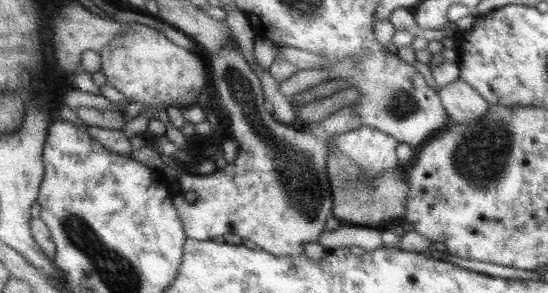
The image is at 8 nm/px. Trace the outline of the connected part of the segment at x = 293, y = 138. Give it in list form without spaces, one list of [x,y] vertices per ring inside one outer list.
[[[236,42],[227,44],[220,52],[211,54],[209,66],[212,68],[212,83],[217,92],[216,100],[225,108],[229,116],[230,128],[239,149],[234,161],[223,170],[200,175],[183,172],[178,181],[180,191],[193,190],[197,194],[195,202],[190,202],[184,195],[174,194],[173,205],[180,216],[187,238],[194,240],[212,239],[224,233],[236,233],[242,238],[252,240],[258,247],[276,256],[299,256],[304,253],[306,243],[317,242],[320,233],[327,230],[328,216],[333,213],[333,198],[327,175],[327,140],[361,127],[361,118],[349,107],[328,115],[324,121],[310,132],[280,123],[273,117],[262,94],[261,82],[244,59]]]

